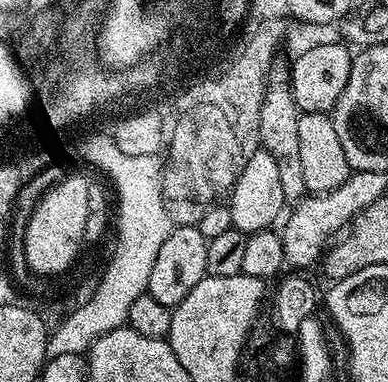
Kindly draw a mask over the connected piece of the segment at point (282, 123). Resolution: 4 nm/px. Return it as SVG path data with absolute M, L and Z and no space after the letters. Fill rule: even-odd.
M281 59L274 60L273 66L269 69L269 76L265 78L265 94L259 111L259 138L260 148L266 149L279 163L279 171L283 179L283 195L286 202L296 203L306 196L303 171L299 167L299 131L297 119L299 110L293 92L291 92L290 66L281 62Z

